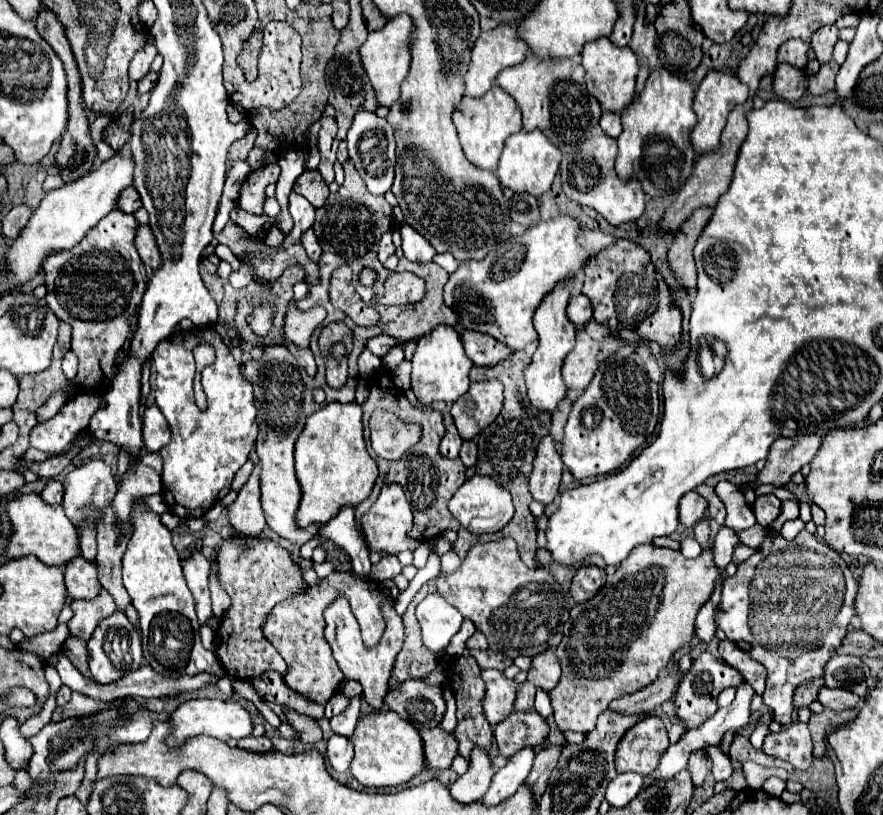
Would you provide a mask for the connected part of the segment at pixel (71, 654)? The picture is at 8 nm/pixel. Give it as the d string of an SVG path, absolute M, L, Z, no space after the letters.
M69 637L65 643L63 643L63 649L61 653L85 675L87 681L95 681L89 673L89 667L87 667L87 641L85 639L79 639L79 637Z

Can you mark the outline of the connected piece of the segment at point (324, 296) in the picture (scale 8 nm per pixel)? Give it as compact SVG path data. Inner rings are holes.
M347 161L347 163L343 165L343 169L345 169L345 183L339 187L339 191L337 191L335 195L329 195L327 203L325 203L321 209L317 209L317 221L315 221L315 225L313 225L313 231L315 231L315 235L317 235L321 247L323 247L321 259L319 259L319 263L317 263L317 265L319 265L319 283L309 285L309 295L297 301L297 307L299 307L299 309L311 309L311 307L315 307L315 305L325 307L327 317L325 317L323 325L329 325L329 323L333 323L333 321L343 321L343 323L345 323L345 315L339 315L339 311L329 303L329 279L331 279L333 269L337 269L337 267L343 265L343 263L349 265L349 267L353 267L355 273L361 271L363 267L373 267L373 269L377 269L377 273L381 273L381 277L383 277L385 267L381 267L381 263L379 263L379 259L377 259L377 247L379 247L381 235L383 235L385 231L389 231L389 229L393 227L393 223L395 223L393 213L391 213L391 205L385 201L385 197L369 195L367 187L365 187L365 183L363 183L363 179L361 179L361 175L359 175L357 169L353 167L353 163Z

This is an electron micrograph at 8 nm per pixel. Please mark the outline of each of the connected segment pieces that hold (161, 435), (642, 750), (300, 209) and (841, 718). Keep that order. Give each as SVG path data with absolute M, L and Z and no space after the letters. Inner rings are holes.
M157 405L149 407L143 417L143 443L147 451L161 451L169 443L169 423Z
M655 715L643 719L635 727L631 727L621 739L615 753L617 773L635 771L643 777L651 775L669 747L669 737L663 721Z
M291 193L289 195L289 213L293 217L293 229L291 233L285 237L285 241L281 243L283 249L299 243L299 237L303 231L311 229L313 221L315 221L315 207L301 195L297 193Z
M823 709L823 713L811 715L809 731L811 731L811 737L813 737L813 757L823 757L825 749L827 749L827 745L825 745L827 735L831 731L835 731L837 727L853 721L857 717L857 713L859 713L857 709L849 709L849 711L843 711L843 713Z

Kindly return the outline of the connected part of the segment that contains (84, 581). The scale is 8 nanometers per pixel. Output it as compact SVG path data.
M81 555L73 559L73 563L67 563L65 583L71 599L93 599L93 595L97 595L97 591L101 589L101 583L97 579L95 565L97 563L85 561Z

